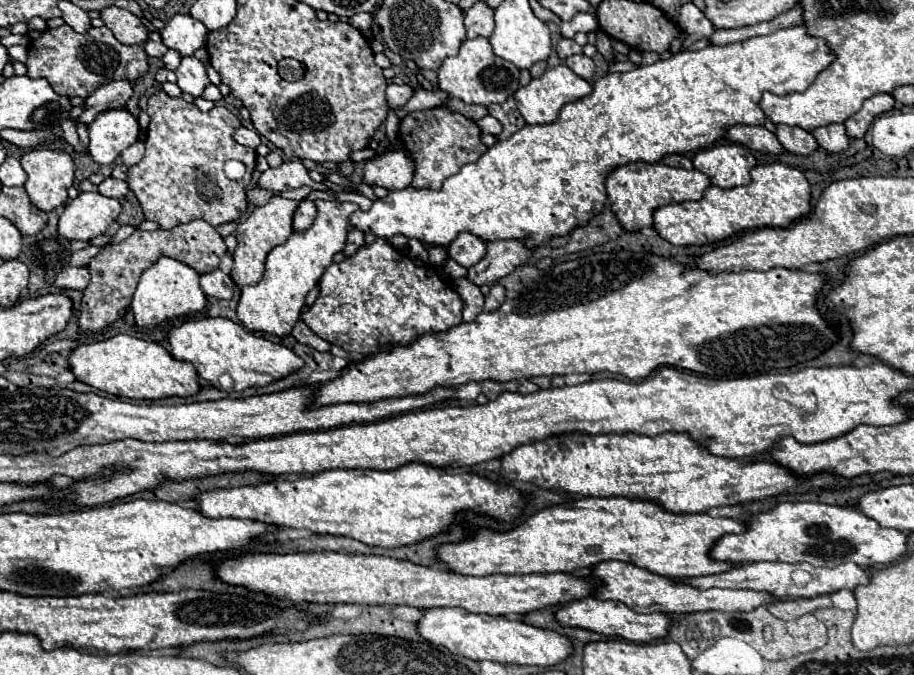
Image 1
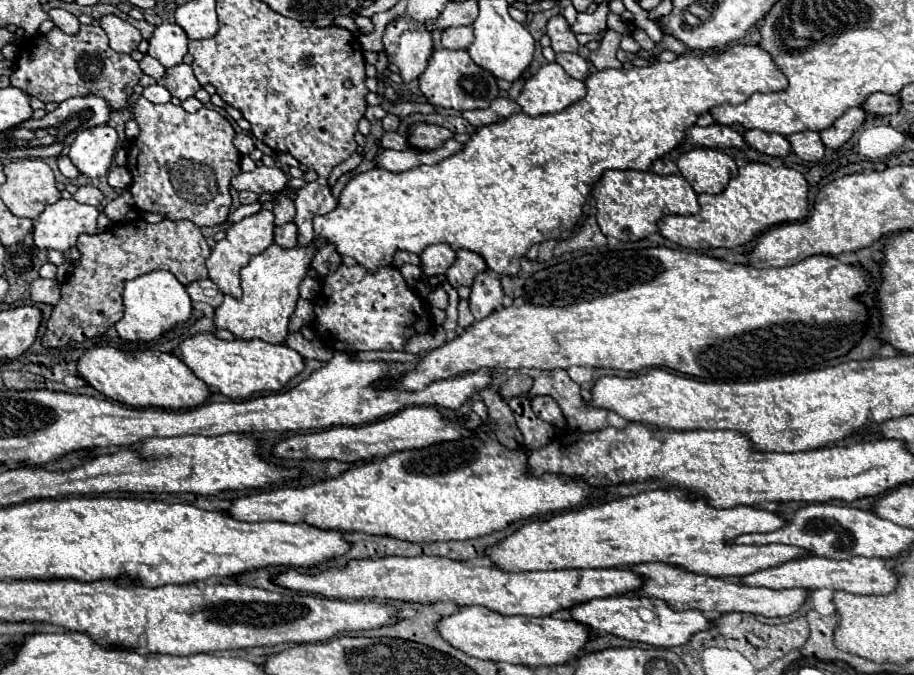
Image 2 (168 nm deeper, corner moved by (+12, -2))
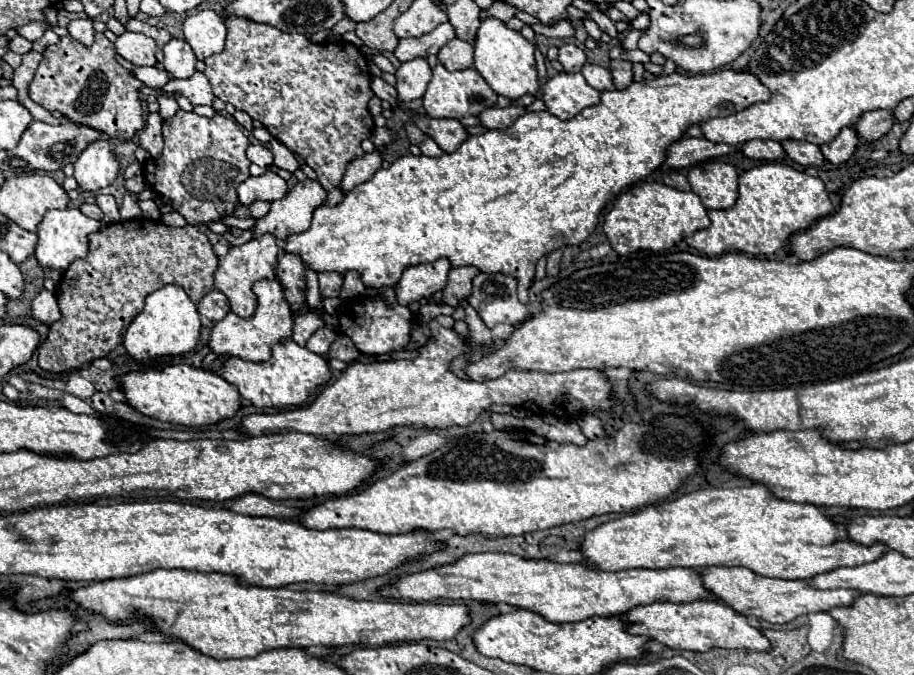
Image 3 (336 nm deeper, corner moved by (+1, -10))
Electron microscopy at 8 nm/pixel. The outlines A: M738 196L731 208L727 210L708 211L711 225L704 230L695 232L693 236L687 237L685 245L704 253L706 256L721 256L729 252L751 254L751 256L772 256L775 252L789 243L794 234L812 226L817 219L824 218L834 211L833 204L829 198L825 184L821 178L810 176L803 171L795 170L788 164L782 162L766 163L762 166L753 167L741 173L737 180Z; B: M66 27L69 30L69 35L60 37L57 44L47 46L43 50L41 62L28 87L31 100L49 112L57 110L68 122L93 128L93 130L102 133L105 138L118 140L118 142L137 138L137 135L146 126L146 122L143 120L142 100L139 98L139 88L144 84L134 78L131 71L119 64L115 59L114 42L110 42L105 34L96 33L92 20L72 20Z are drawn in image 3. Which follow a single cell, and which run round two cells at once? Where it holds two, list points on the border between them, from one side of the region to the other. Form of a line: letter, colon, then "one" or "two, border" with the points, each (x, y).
A: one
B: two, border (96, 33), (93, 42), (89, 46), (80, 43), (69, 35)

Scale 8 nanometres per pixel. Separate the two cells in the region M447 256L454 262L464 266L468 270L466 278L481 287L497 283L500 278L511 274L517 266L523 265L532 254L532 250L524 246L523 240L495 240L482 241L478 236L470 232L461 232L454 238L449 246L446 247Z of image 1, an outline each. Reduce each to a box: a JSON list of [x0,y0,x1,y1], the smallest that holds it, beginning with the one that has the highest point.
[[446,232,486,269],[466,240,532,287]]

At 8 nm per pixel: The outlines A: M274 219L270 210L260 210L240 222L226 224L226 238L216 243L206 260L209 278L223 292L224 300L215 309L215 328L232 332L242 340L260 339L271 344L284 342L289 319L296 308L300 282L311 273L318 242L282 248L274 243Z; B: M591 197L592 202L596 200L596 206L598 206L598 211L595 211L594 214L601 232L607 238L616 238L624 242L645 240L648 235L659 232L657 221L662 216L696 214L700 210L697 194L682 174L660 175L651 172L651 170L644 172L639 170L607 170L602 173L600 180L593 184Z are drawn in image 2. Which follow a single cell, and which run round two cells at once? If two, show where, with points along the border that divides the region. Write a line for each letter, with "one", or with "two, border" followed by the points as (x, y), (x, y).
A: two, border (273, 243), (256, 253), (239, 271), (241, 295), (238, 298), (225, 295)
B: one

